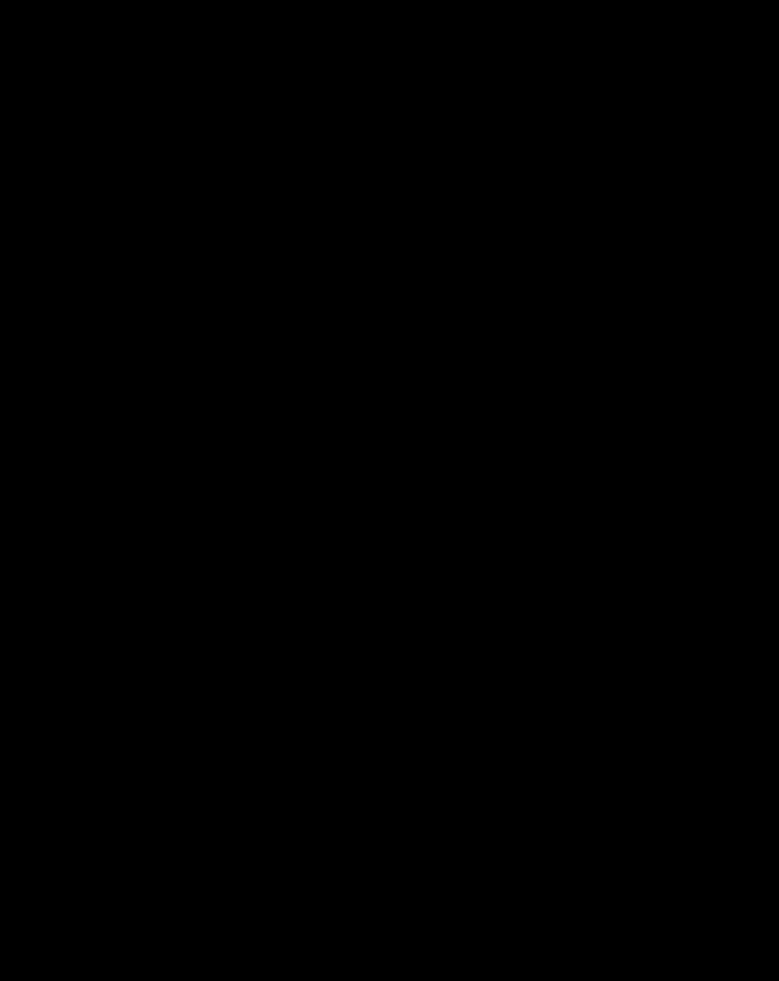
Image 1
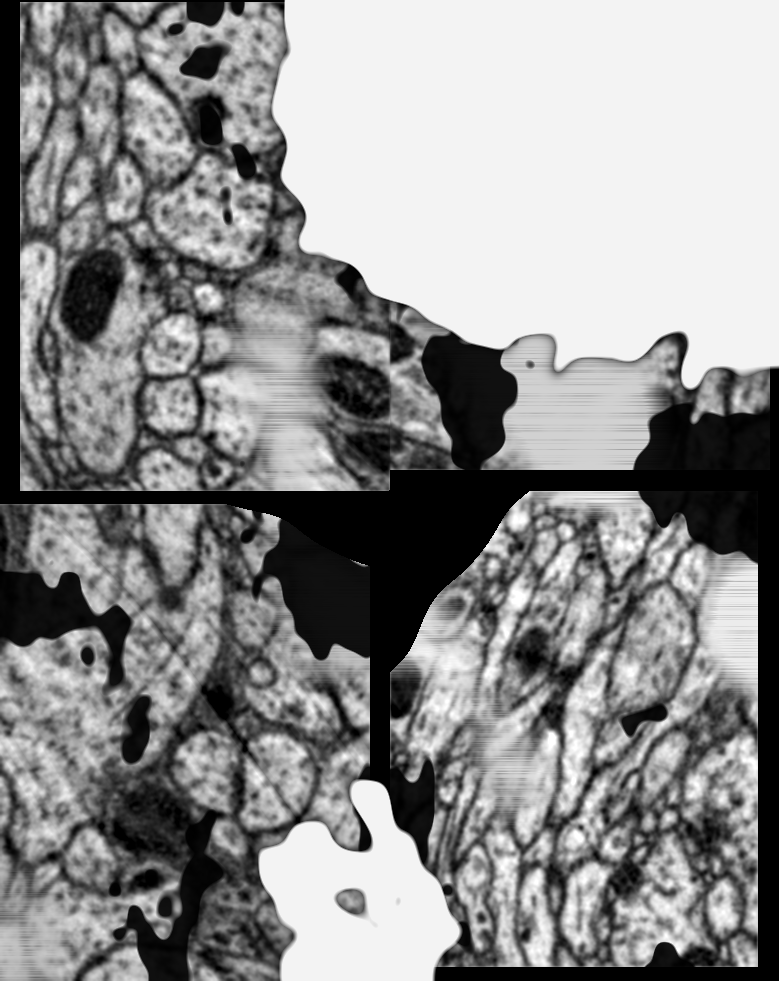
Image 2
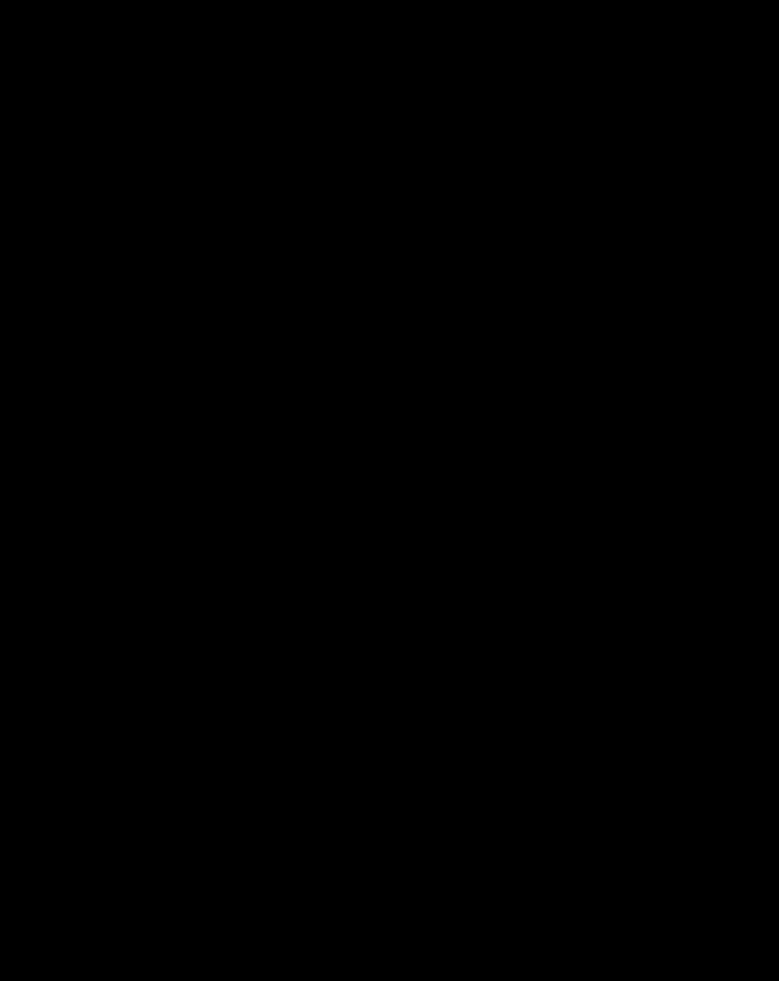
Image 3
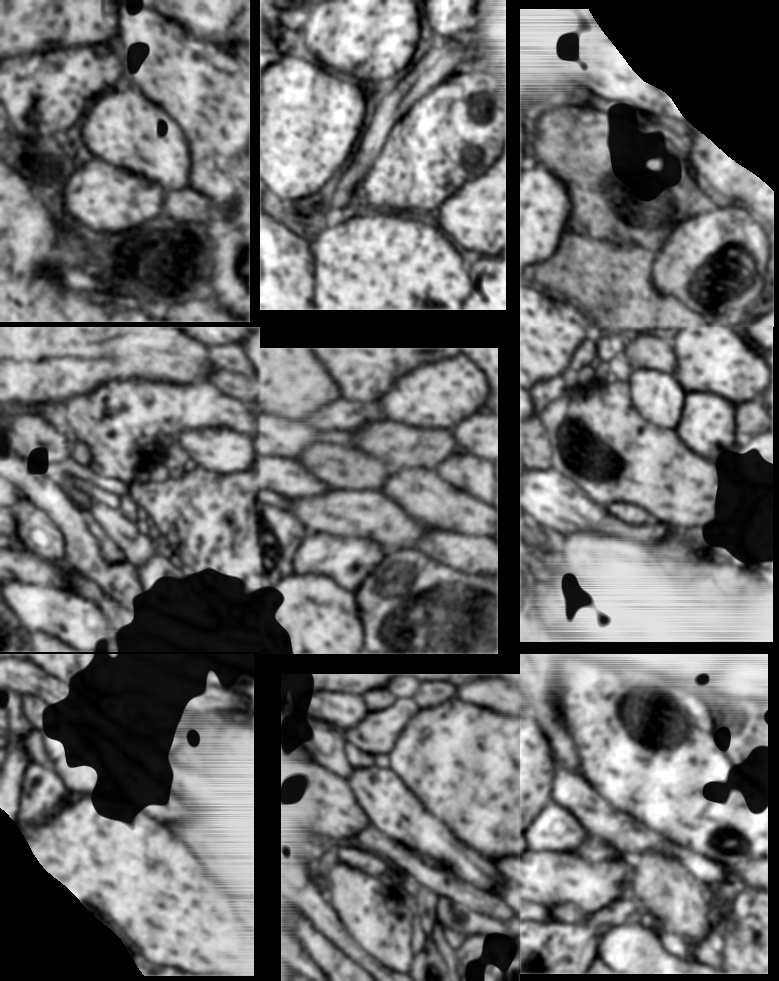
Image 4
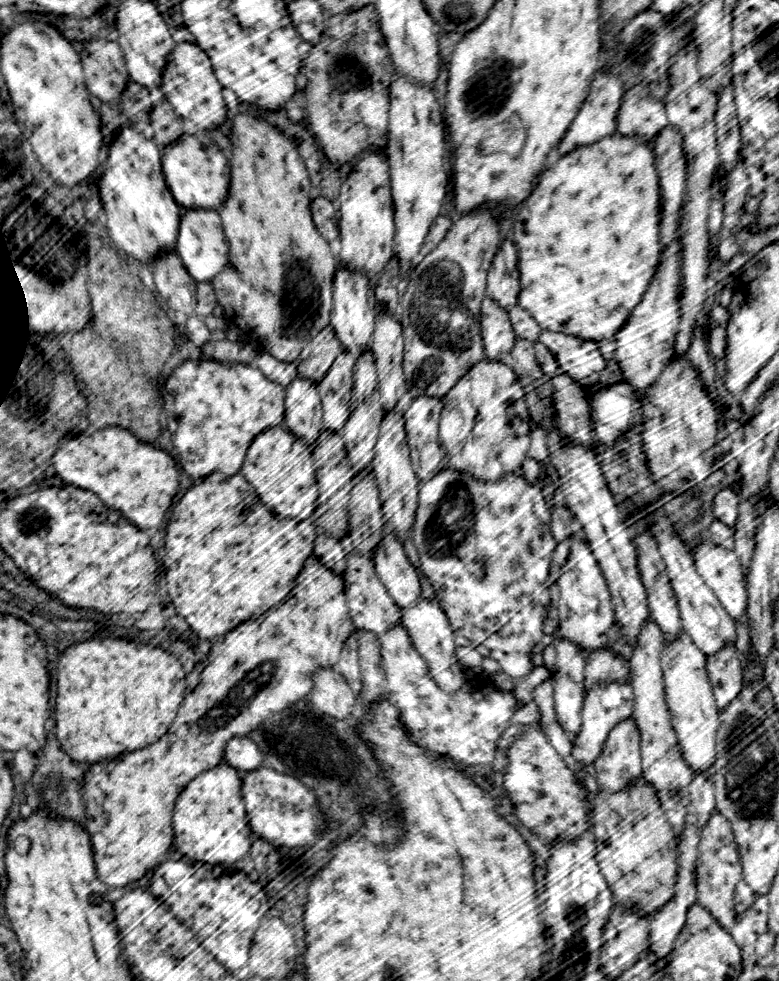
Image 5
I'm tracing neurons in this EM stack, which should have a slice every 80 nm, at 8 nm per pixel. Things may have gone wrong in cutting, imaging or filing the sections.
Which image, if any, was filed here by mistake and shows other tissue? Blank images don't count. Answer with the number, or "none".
none

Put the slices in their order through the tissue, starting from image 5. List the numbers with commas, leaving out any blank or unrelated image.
5, 4, 2

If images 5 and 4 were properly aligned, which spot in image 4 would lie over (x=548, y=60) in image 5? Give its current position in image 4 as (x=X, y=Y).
(x=644, y=770)

